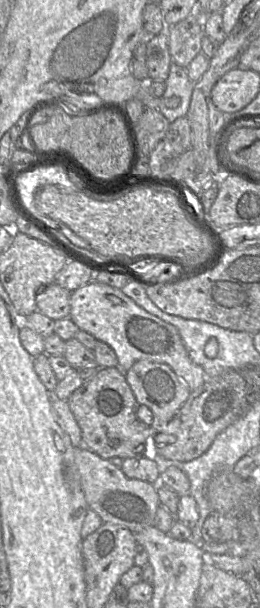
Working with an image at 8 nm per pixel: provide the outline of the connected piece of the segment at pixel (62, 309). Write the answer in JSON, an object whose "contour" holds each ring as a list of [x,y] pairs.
{"contour":[[[55,282],[39,289],[36,294],[37,311],[54,321],[70,317],[70,294]]]}

